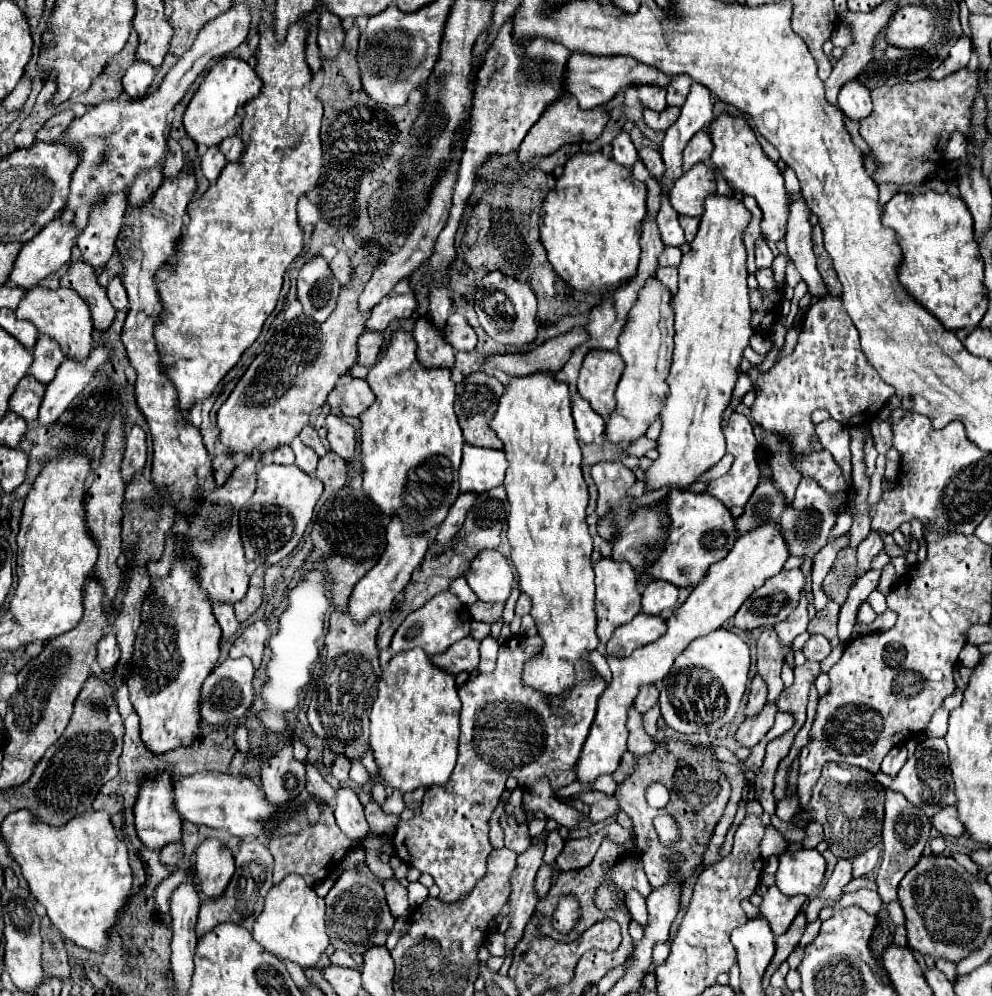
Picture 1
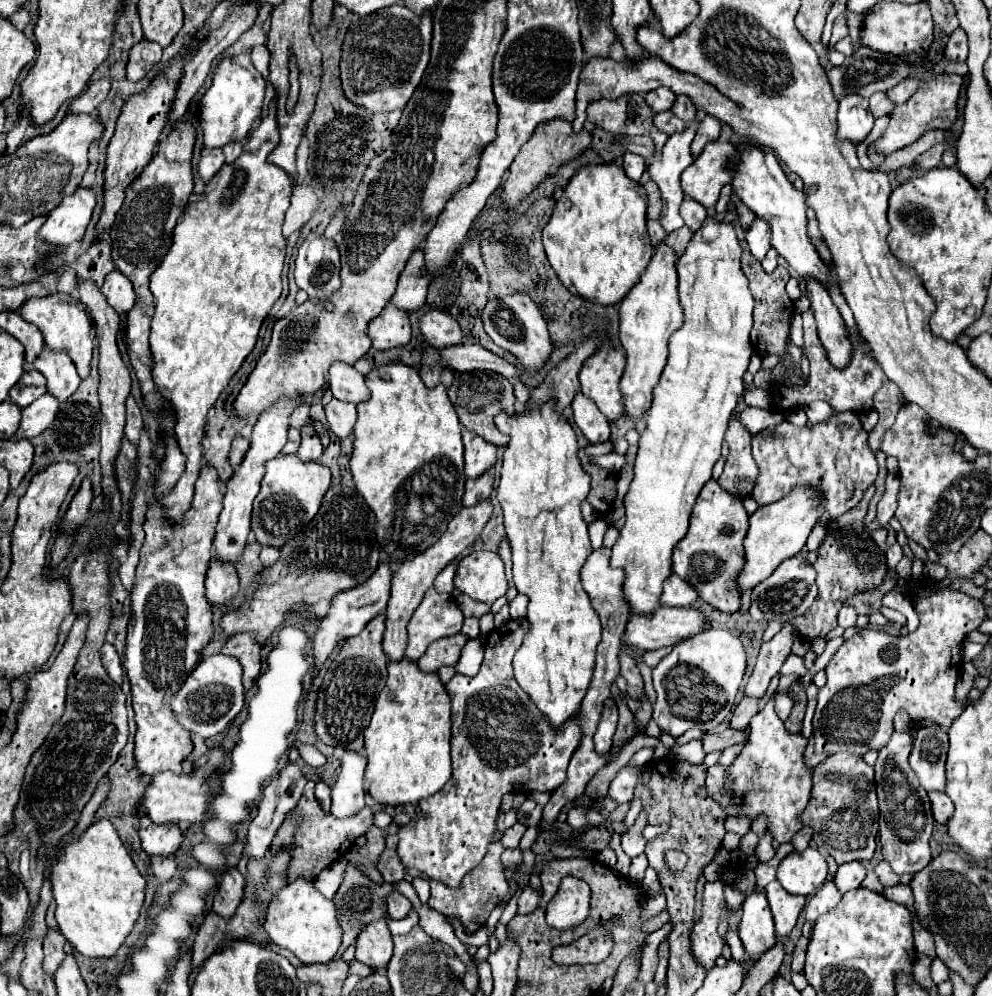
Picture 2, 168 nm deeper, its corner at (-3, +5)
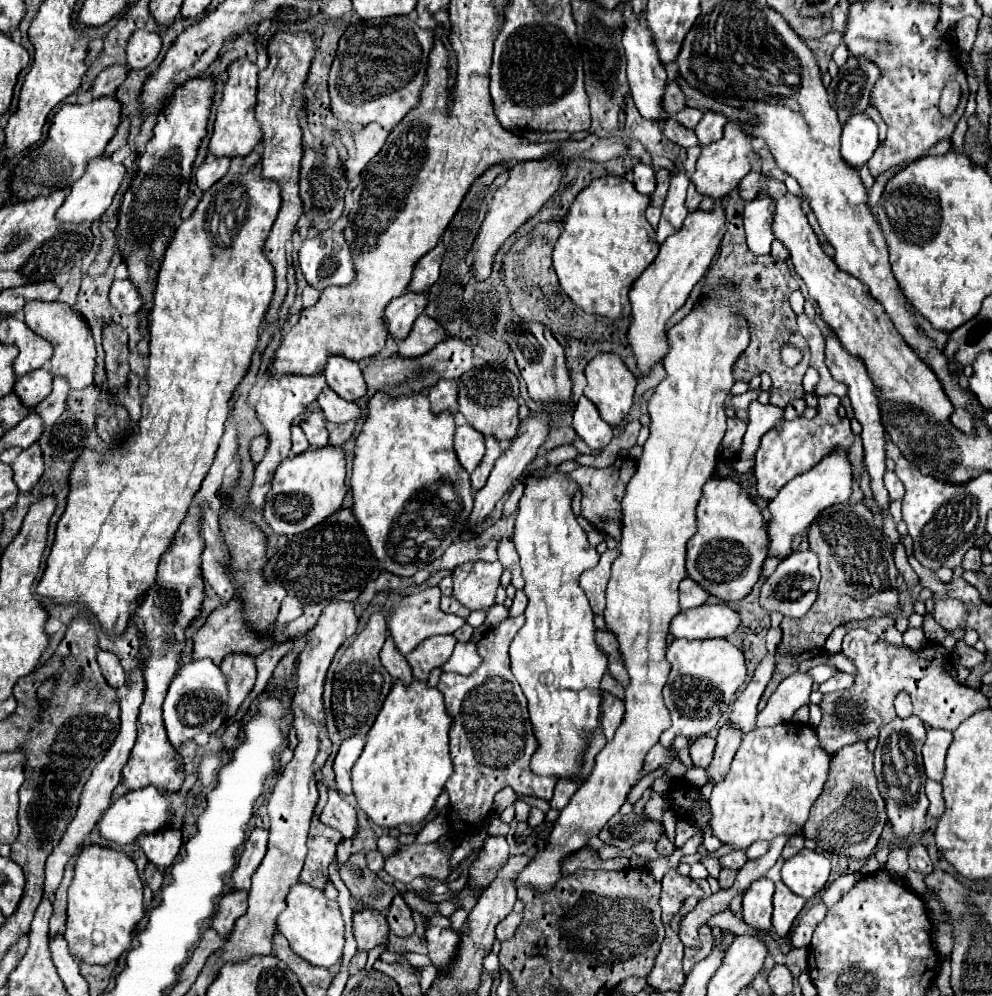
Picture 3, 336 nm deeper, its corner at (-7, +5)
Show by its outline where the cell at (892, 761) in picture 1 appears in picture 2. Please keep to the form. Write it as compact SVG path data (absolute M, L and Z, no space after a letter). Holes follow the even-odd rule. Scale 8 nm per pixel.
M894 732L890 742L880 750L878 760L876 760L876 790L878 790L878 802L880 802L880 844L882 844L882 856L884 860L892 866L894 874L914 874L924 868L932 860L930 856L930 836L932 836L932 826L934 826L934 816L932 808L928 804L928 794L926 790L918 784L914 772L908 766L908 754L912 750L912 738L908 732Z

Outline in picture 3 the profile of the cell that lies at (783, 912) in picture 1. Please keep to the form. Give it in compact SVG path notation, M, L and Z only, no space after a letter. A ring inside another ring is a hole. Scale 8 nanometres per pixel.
M782 882L776 884L776 892L774 892L774 914L772 914L772 926L778 938L784 938L790 928L794 918L798 916L798 912L804 908L806 900L792 894L788 890L788 886L784 886Z

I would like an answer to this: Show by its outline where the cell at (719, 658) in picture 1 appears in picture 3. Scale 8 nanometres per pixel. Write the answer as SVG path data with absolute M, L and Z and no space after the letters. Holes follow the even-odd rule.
M676 638L668 646L668 662L672 664L672 672L668 676L668 682L664 686L664 702L666 708L670 710L672 716L672 726L660 736L660 744L670 748L674 736L686 736L688 740L698 738L702 734L708 734L716 728L718 720L728 712L728 706L732 702L734 692L740 688L740 684L746 678L746 664L742 652L730 644L728 640L714 638L714 640L686 640L686 638Z

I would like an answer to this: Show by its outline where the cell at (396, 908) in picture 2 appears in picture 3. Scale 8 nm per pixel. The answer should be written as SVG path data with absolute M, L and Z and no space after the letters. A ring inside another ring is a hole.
M398 894L392 900L392 906L386 912L386 920L388 920L388 928L390 932L394 932L400 938L408 938L414 932L414 920L412 920L412 910L408 908L408 904L402 900L402 896Z

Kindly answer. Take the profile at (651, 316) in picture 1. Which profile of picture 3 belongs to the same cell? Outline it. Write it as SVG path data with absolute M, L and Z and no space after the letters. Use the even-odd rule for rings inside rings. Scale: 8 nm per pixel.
M714 200L714 210L704 212L696 210L686 216L684 226L660 246L660 254L656 260L644 270L644 274L634 282L630 290L632 302L632 324L628 330L628 342L634 350L638 368L648 374L656 360L662 360L668 352L666 340L666 322L668 318L684 306L690 290L698 284L698 280L706 274L714 254L720 248L720 240L726 232L724 208L720 200Z

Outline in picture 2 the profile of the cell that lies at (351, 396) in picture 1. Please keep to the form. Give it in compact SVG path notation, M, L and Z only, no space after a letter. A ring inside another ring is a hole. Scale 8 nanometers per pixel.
M332 364L330 374L328 374L328 384L330 384L334 398L342 402L360 404L368 400L370 396L364 384L364 376L356 372L354 366L348 366L348 364Z

